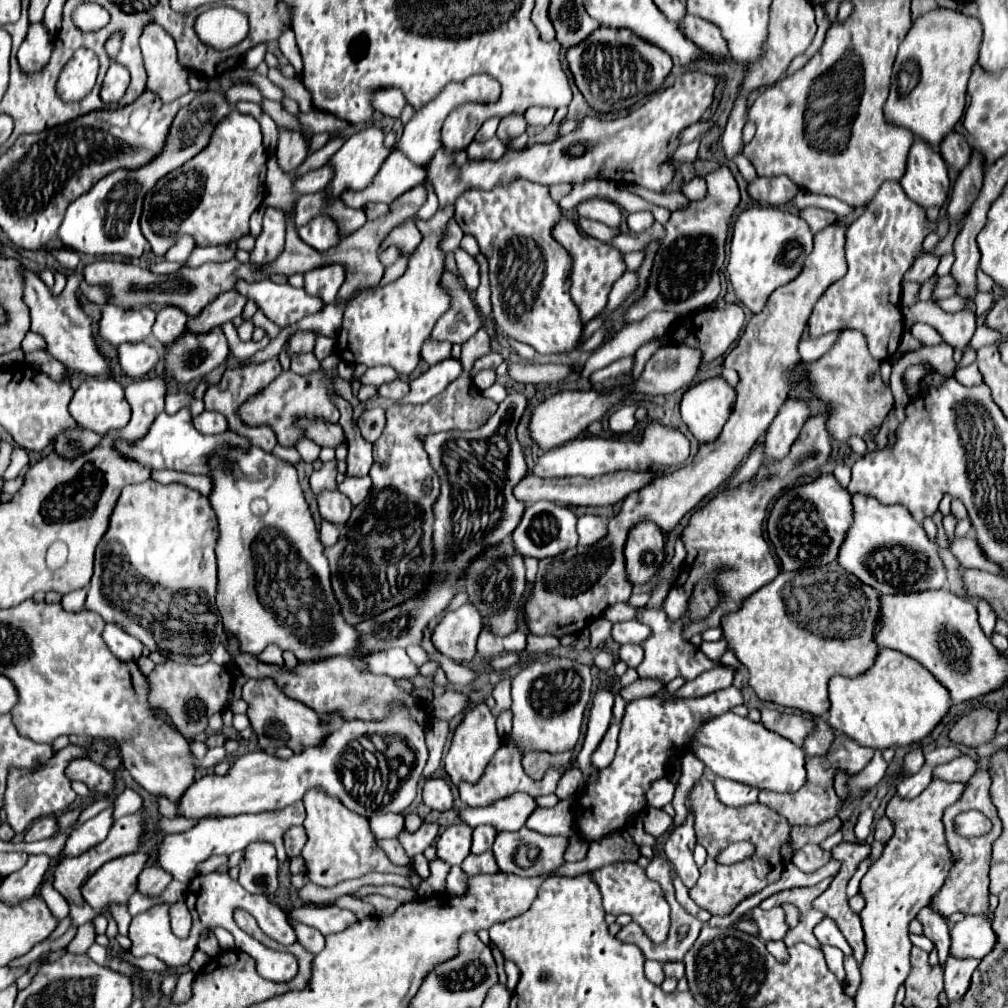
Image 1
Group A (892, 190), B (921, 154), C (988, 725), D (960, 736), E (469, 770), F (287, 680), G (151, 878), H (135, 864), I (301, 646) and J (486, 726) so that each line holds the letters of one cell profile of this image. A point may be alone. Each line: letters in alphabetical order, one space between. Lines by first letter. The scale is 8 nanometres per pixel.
A
B
C D
E J
F
G
H
I

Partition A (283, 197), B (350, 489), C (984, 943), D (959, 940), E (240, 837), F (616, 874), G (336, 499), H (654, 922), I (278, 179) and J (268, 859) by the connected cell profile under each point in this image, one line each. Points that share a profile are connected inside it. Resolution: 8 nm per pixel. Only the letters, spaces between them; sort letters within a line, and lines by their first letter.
A I
B
C D
E
F H
G
J

